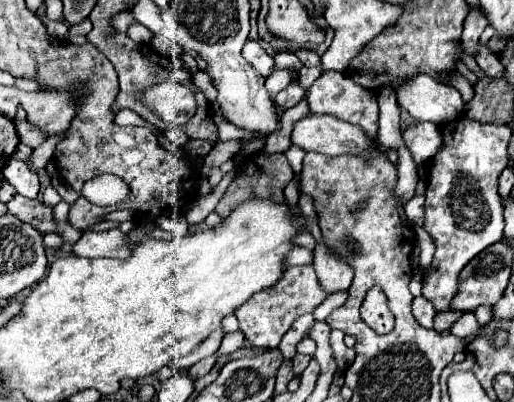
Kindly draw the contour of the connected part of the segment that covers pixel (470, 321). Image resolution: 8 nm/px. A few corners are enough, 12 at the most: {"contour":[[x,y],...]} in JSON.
{"contour":[[473,312],[465,314],[449,328],[453,336],[467,338],[479,330]]}

